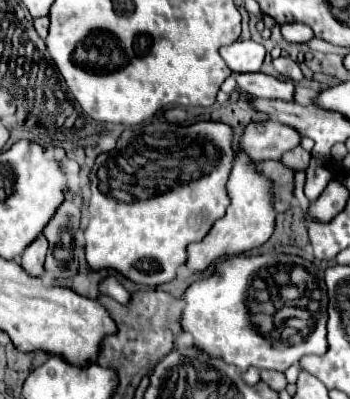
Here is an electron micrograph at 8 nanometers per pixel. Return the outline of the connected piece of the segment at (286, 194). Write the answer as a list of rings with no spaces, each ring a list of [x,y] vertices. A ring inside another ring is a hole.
[[[267,160],[257,164],[273,180],[273,194],[275,194],[275,210],[285,212],[293,200],[293,186],[295,186],[295,170],[287,168],[281,162]]]

